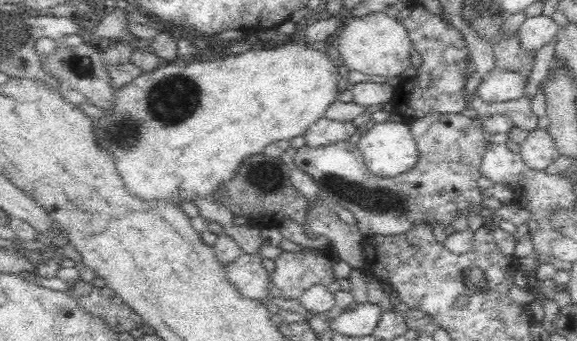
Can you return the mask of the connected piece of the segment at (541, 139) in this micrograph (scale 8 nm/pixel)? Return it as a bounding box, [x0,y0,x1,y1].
[519,126,560,170]

